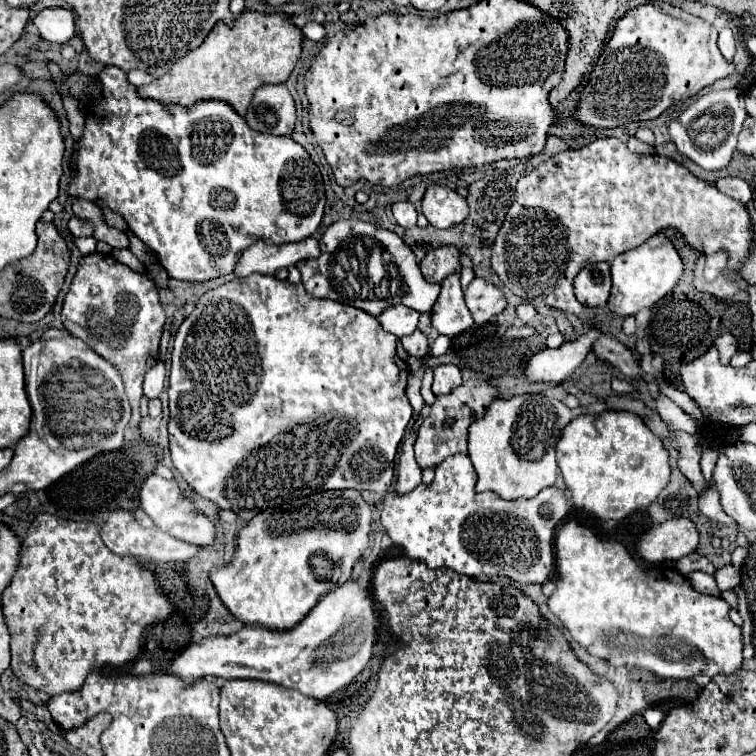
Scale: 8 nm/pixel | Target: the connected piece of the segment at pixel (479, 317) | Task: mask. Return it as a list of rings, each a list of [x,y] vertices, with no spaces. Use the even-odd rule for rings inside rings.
[[[480,277],[472,279],[472,283],[468,285],[468,291],[464,293],[464,299],[476,325],[490,321],[494,315],[502,313],[502,309],[506,307],[504,293]]]

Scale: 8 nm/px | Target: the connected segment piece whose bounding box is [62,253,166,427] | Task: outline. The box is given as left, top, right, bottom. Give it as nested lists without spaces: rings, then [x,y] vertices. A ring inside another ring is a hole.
[[[110,253],[84,255],[62,303],[62,321],[72,335],[84,339],[98,355],[118,367],[132,405],[130,427],[138,427],[144,373],[158,361],[158,345],[166,323],[158,287]]]

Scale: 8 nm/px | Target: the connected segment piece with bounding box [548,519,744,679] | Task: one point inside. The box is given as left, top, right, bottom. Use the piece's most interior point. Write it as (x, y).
(615, 609)

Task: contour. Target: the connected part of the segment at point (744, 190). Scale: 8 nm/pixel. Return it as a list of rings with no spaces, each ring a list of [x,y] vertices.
[[[738,177],[718,179],[718,191],[726,193],[728,197],[734,197],[736,201],[742,201],[742,205],[746,205],[752,197],[752,191],[750,191],[748,183],[744,179],[738,179]]]

